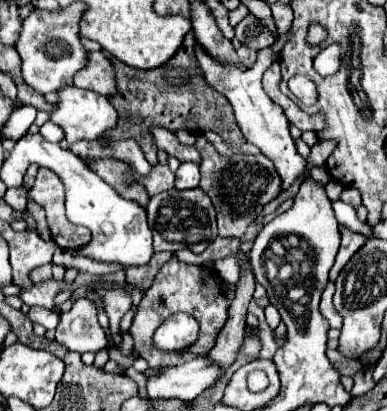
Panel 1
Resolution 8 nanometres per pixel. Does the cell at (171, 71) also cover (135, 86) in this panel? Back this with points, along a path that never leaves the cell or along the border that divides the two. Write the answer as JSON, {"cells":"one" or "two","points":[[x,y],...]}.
{"cells":"one","points":[[155,90]]}

